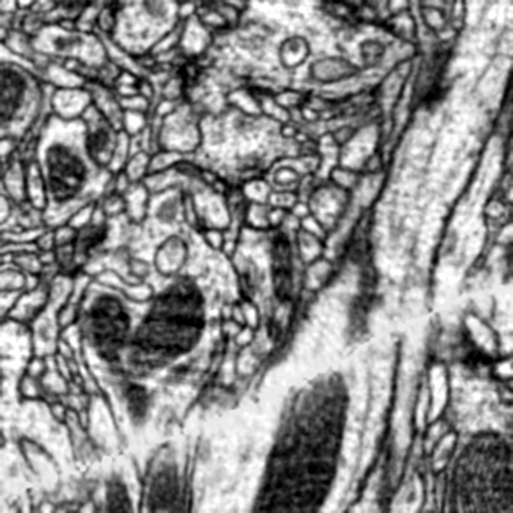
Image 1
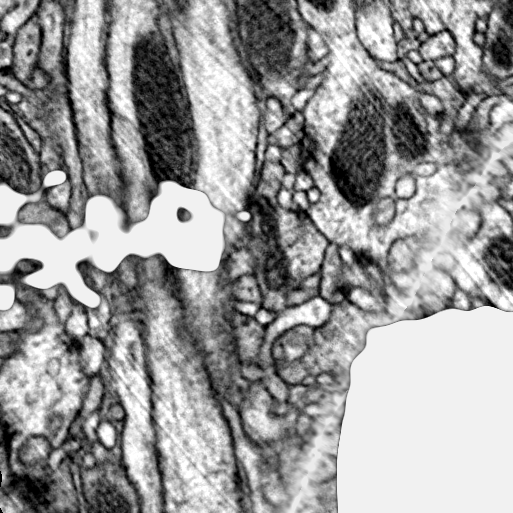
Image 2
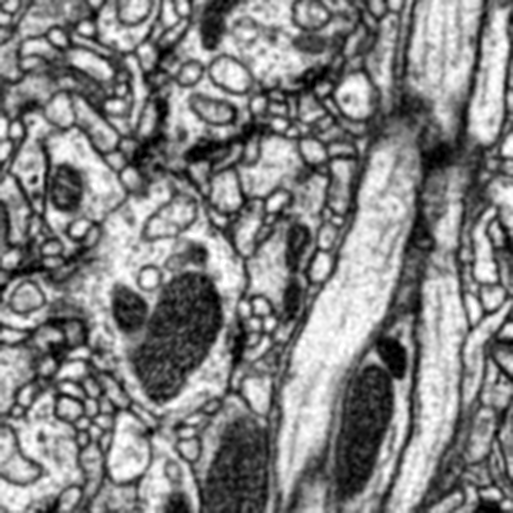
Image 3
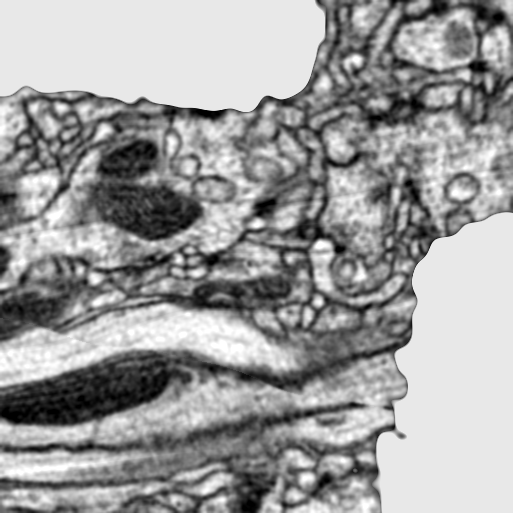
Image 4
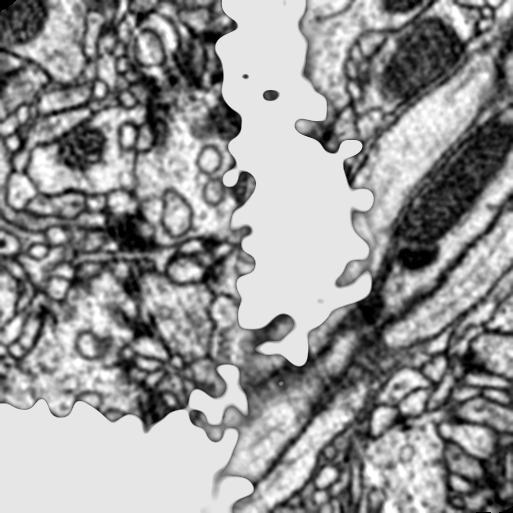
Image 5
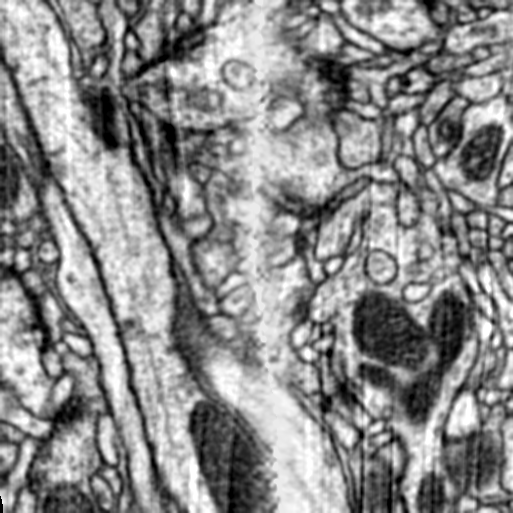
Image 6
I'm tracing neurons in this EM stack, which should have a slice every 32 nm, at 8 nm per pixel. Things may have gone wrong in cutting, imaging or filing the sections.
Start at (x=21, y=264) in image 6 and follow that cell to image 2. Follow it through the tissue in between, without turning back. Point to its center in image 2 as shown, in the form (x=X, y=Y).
(x=90, y=422)

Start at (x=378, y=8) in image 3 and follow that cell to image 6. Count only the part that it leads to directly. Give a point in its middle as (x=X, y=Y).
(x=132, y=66)

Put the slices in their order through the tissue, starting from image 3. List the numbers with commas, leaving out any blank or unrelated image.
3, 5, 2, 4, 1, 6

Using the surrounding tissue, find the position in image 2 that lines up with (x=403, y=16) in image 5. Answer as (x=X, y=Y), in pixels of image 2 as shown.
(x=307, y=4)

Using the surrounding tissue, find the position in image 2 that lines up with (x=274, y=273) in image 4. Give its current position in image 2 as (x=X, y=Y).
(x=291, y=271)

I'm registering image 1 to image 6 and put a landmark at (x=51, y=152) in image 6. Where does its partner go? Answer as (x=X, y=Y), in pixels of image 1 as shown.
(x=491, y=109)

